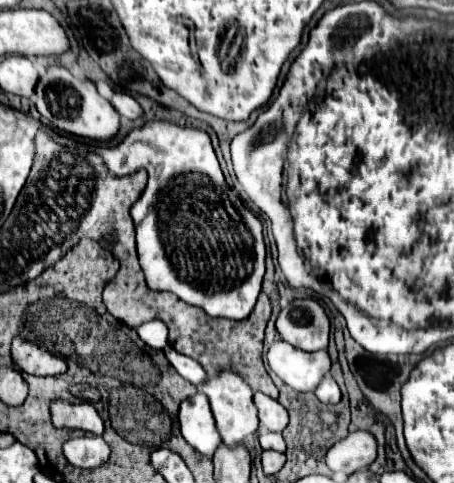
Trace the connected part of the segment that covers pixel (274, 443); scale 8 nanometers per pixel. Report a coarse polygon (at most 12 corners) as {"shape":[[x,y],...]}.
{"shape":[[267,432],[259,436],[263,450],[285,452],[281,434]]}

